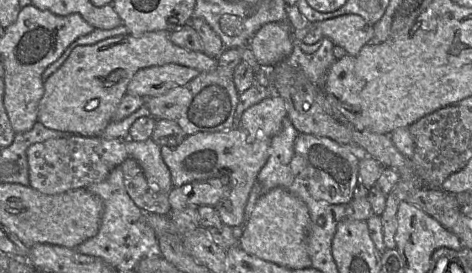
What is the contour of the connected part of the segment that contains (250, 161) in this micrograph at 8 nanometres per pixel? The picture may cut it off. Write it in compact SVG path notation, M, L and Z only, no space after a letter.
M235 127L220 132L200 132L187 137L176 147L161 146L161 156L169 168L173 187L214 177L228 177L230 192L214 207L222 224L243 227L247 215L246 205L261 169L269 158L271 138L249 142L246 130Z

